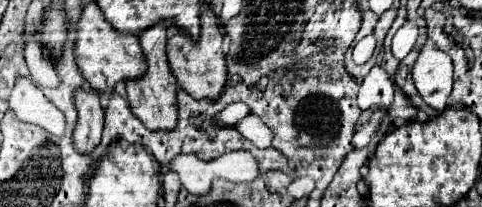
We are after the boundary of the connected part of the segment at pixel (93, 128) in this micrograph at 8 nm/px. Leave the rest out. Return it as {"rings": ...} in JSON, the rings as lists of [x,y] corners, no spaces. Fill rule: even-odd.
{"rings":[[[90,83],[74,89],[74,105],[78,109],[78,125],[74,129],[74,143],[80,153],[90,153],[98,143],[104,127],[104,109],[98,91],[90,91]]]}

